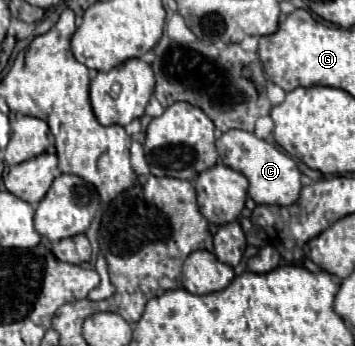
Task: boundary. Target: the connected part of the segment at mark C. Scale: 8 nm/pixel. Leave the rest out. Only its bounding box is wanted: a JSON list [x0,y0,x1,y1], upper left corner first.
[217,129,301,205]

